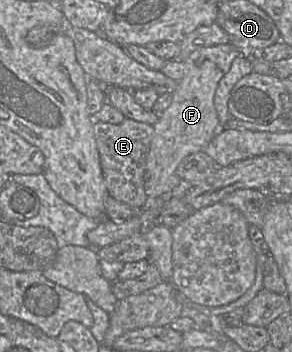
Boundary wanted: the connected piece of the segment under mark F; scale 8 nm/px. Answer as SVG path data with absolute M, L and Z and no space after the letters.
M230 42L195 50L184 62L185 75L177 82L172 101L153 125L144 174L144 189L148 198L176 193L184 186L176 174L179 163L187 156L205 151L220 129L214 106L214 96L222 77L229 71L239 50Z

